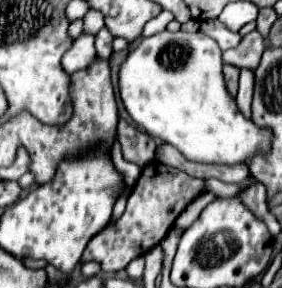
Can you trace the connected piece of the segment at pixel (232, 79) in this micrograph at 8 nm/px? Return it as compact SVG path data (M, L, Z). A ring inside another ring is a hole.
M226 65L222 71L224 71L224 81L226 81L226 87L228 87L228 93L234 97L236 91L238 91L238 75L240 75L240 71L236 67L232 67L232 65Z

